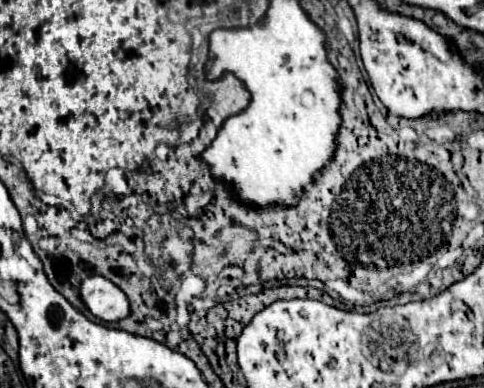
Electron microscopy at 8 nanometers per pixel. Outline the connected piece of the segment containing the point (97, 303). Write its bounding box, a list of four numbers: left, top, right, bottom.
[80,275,132,323]

